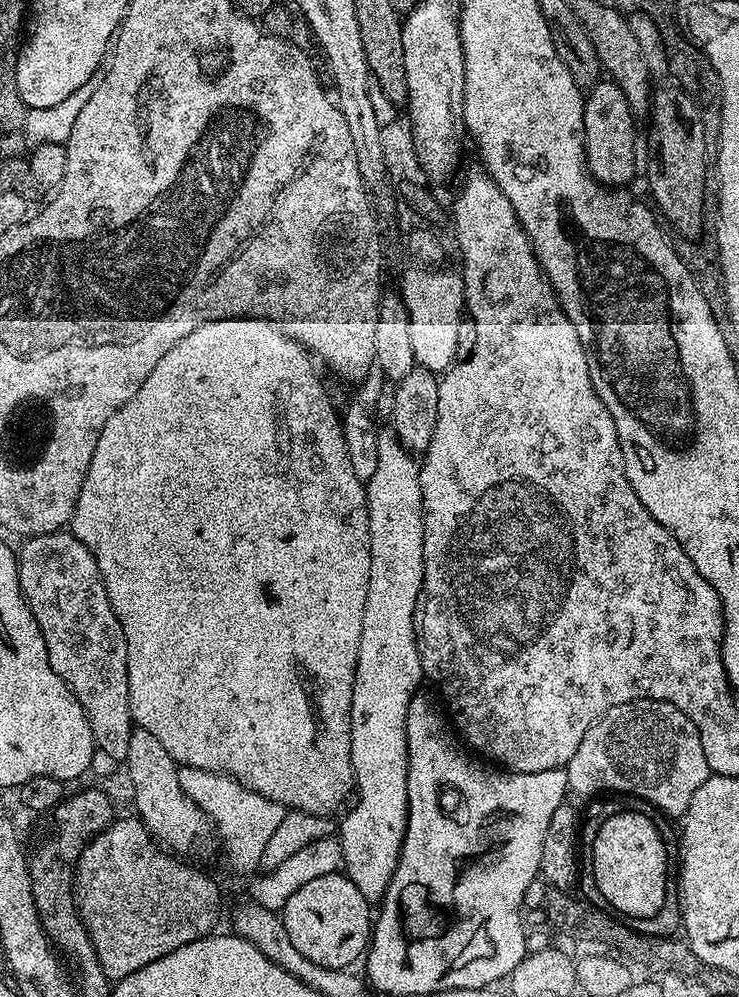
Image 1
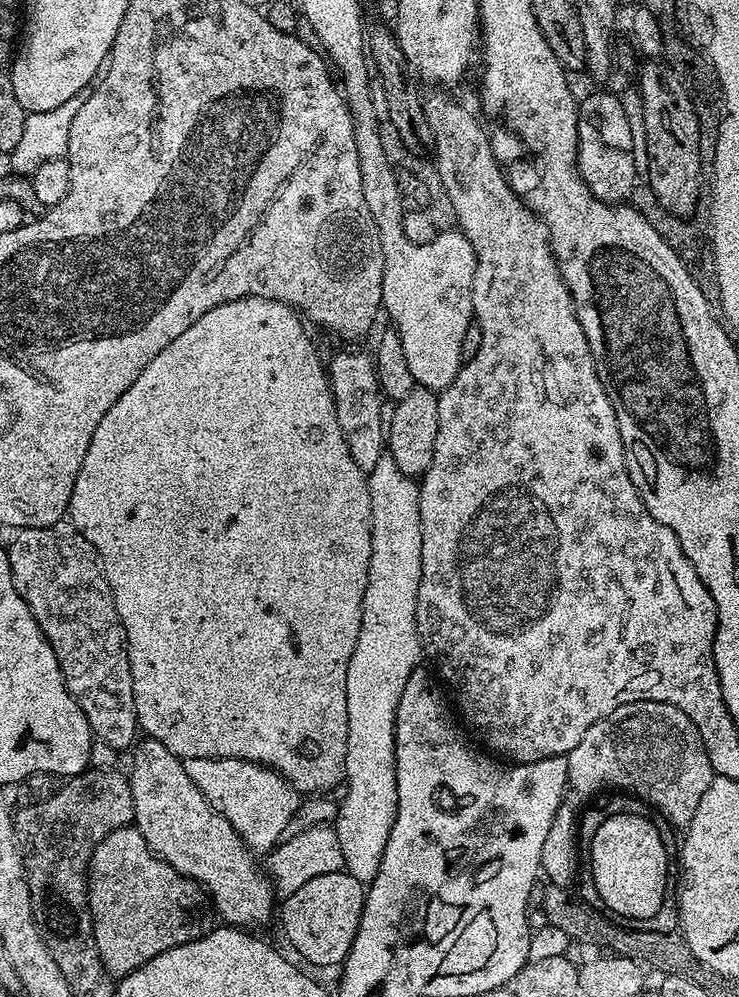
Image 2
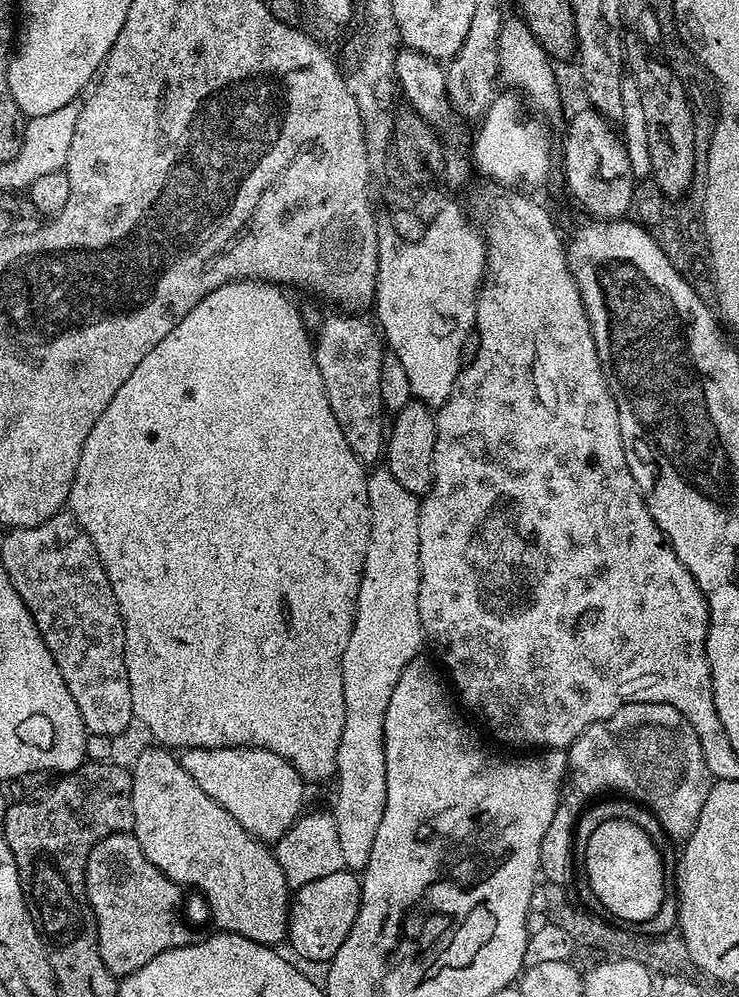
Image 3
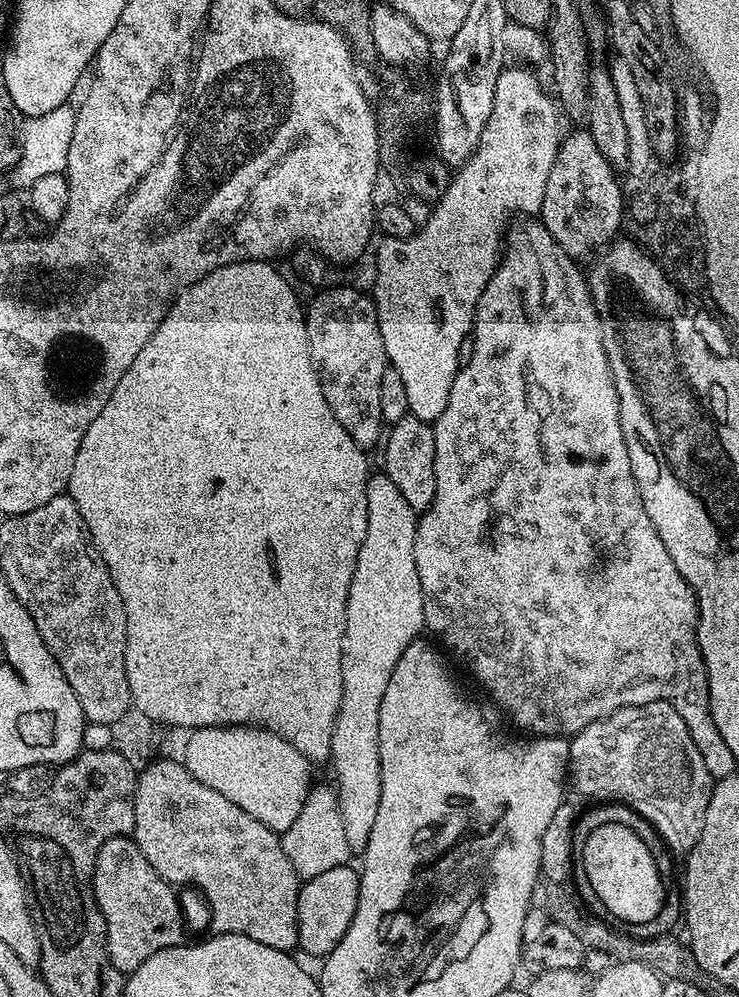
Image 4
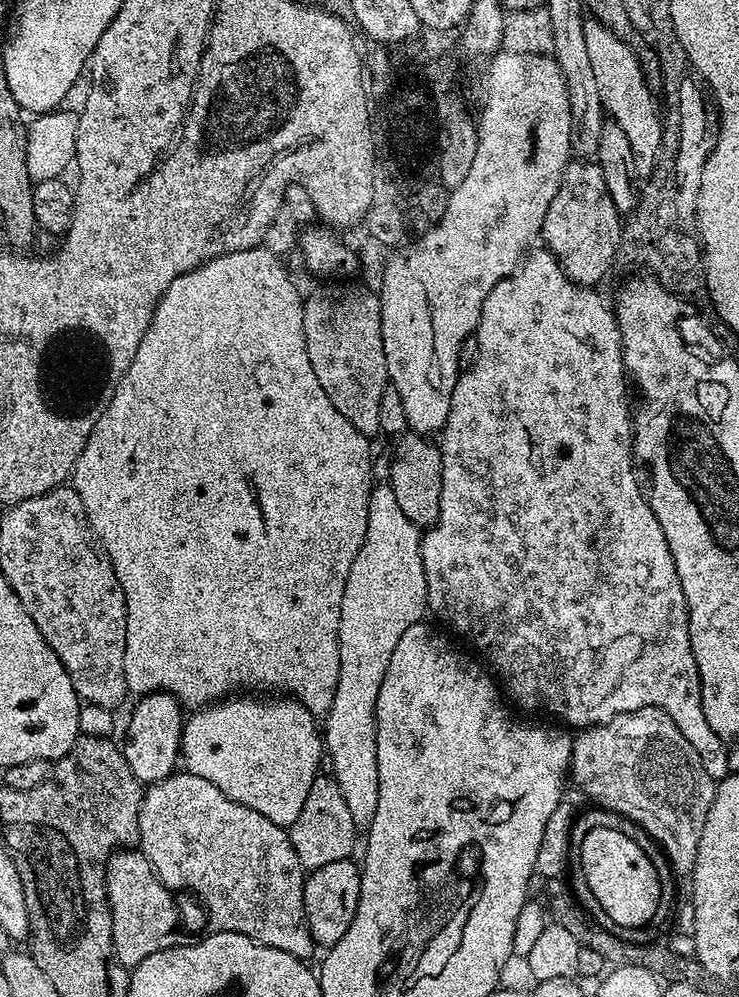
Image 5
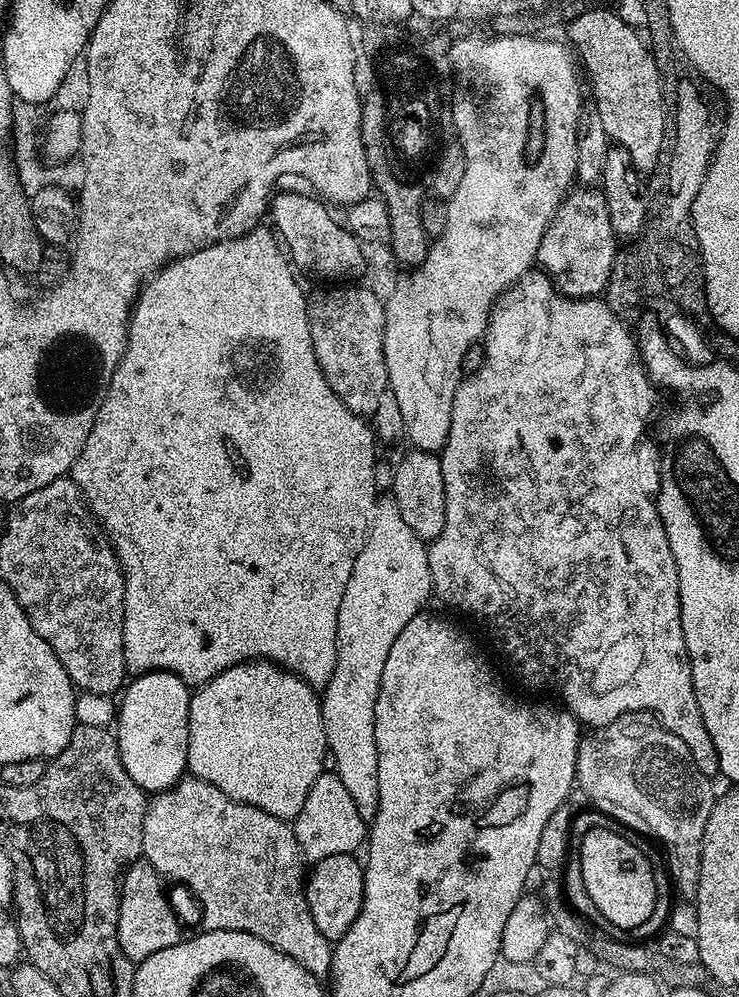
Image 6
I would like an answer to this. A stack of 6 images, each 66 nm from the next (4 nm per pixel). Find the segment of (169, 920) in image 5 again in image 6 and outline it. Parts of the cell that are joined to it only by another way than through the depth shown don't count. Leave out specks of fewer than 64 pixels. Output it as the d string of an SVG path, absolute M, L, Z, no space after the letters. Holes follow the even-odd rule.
M143 858L123 869L119 878L118 942L122 954L126 954L130 961L150 958L150 954L158 954L158 950L166 950L166 946L174 946L182 939L180 920L164 893L164 887L166 884L160 873Z

